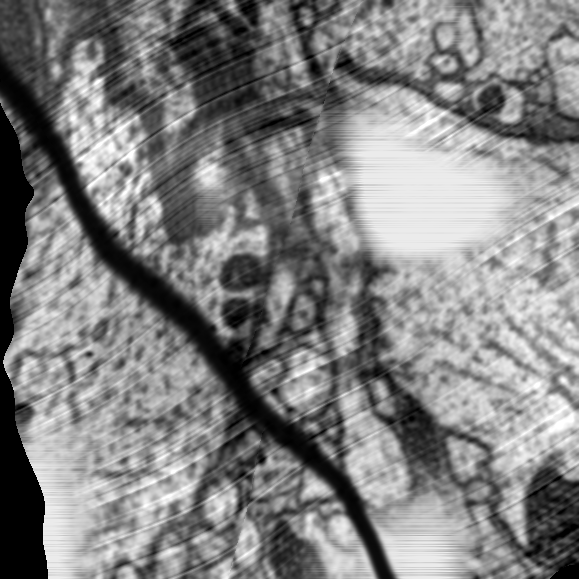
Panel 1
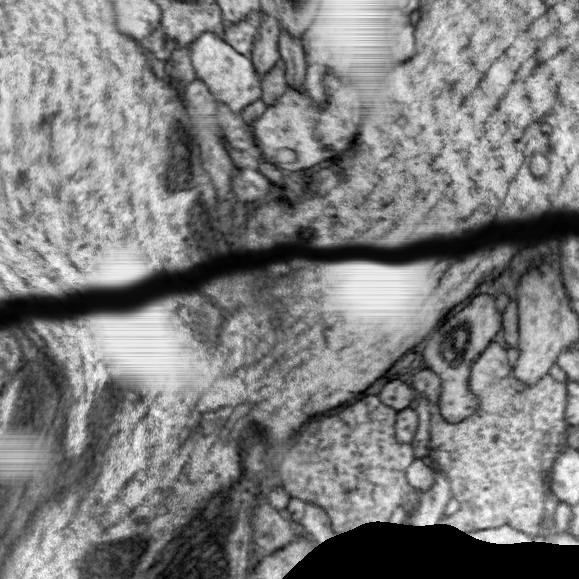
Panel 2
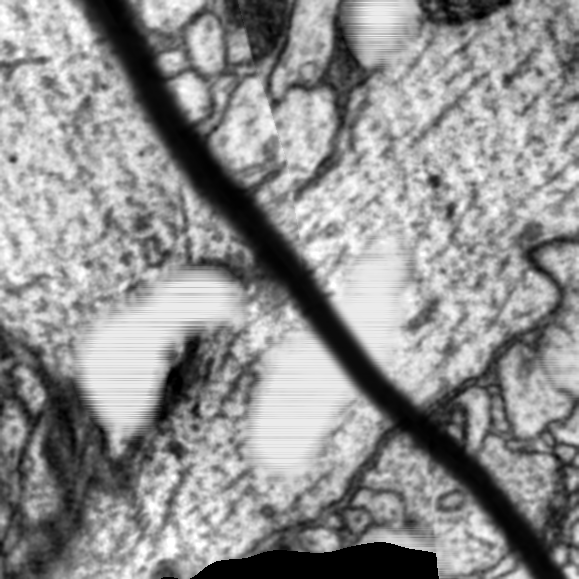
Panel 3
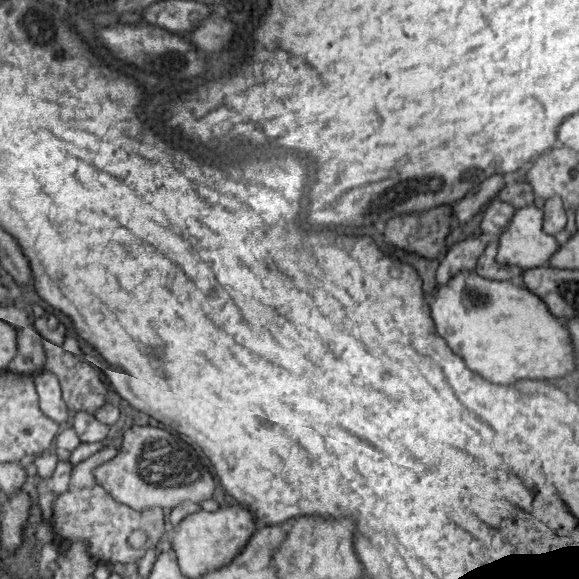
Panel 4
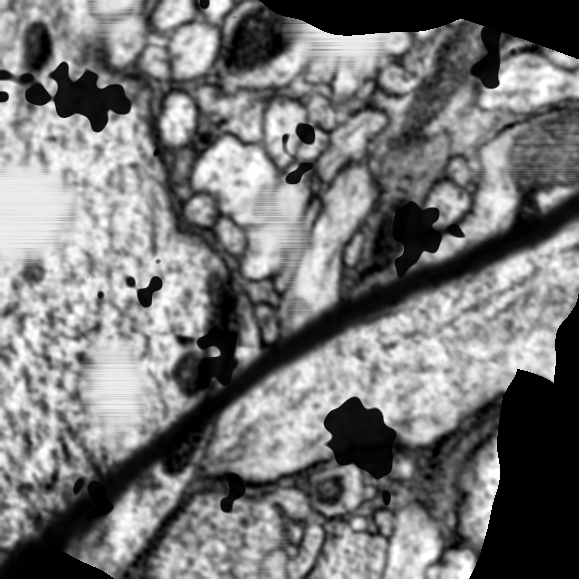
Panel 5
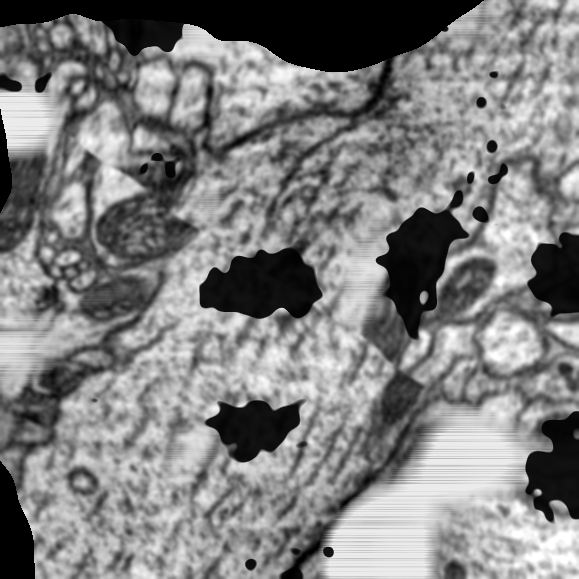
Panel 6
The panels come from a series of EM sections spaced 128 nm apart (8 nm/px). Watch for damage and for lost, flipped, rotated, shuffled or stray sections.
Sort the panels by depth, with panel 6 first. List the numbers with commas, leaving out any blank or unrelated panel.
6, 4, 3, 2, 1, 5

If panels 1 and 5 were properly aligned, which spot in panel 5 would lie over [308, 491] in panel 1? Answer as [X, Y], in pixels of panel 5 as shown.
[274, 92]

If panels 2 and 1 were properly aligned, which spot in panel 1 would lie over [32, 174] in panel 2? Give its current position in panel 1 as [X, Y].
[124, 395]

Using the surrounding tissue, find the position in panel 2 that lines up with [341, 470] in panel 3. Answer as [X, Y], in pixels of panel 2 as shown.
[274, 457]

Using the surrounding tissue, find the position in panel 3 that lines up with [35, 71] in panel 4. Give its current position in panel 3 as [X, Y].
[74, 551]

